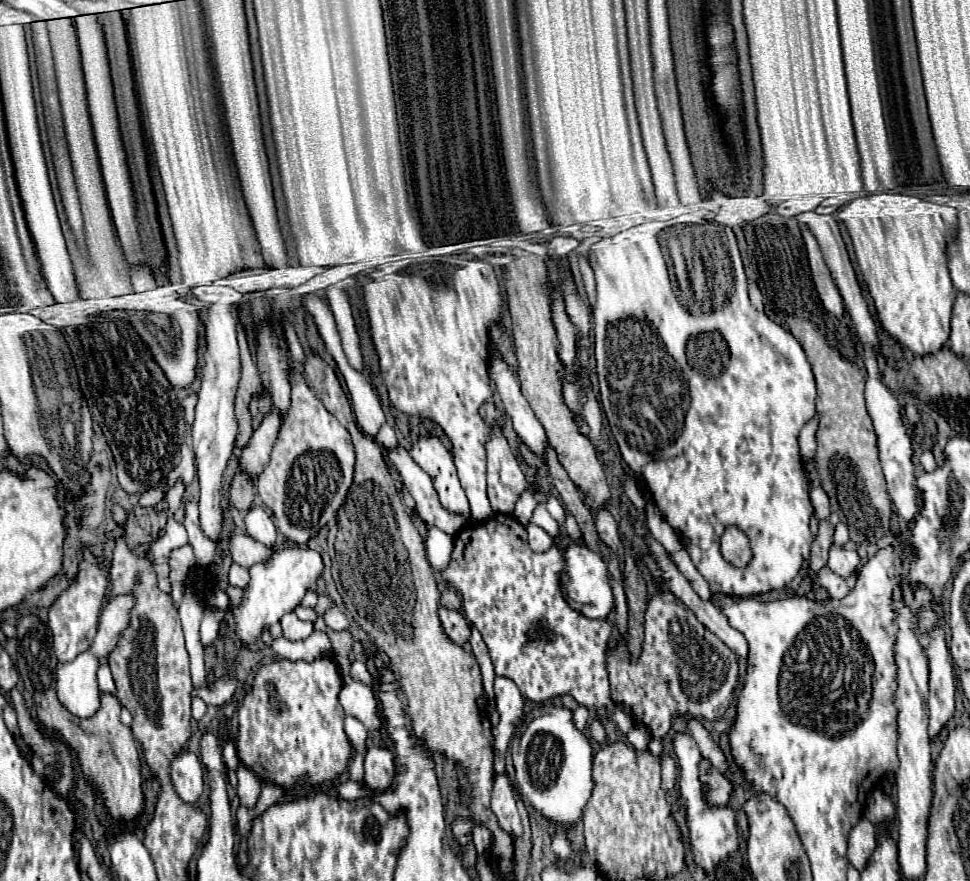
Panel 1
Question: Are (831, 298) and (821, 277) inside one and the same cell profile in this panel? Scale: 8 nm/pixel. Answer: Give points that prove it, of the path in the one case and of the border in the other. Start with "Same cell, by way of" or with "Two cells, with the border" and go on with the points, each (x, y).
Same cell, by way of (827, 288)

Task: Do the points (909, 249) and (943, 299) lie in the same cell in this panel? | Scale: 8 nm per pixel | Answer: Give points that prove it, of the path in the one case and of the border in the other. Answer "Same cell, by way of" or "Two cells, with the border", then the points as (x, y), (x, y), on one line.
Same cell, by way of (939, 296)

